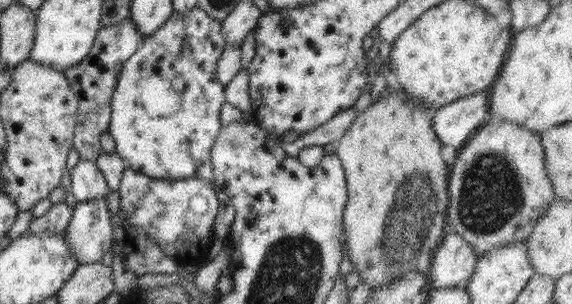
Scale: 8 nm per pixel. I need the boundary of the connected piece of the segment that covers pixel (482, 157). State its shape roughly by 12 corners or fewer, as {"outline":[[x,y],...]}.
{"outline":[[487,120],[450,171],[448,227],[476,256],[556,199],[542,135]]}

